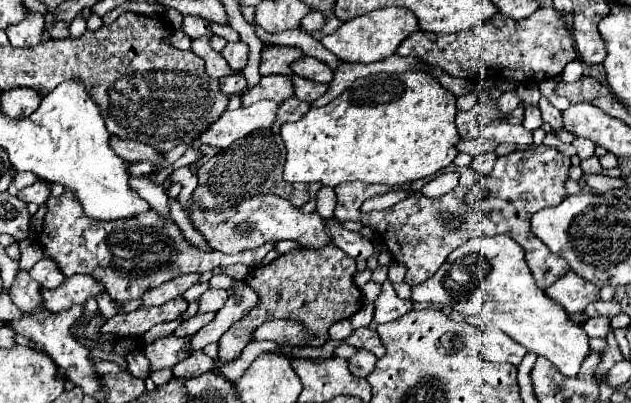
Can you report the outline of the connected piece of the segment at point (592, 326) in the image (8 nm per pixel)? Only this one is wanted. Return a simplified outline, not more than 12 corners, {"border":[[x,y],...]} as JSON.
{"border":[[608,317],[584,323],[588,337],[606,337],[612,331]]}

